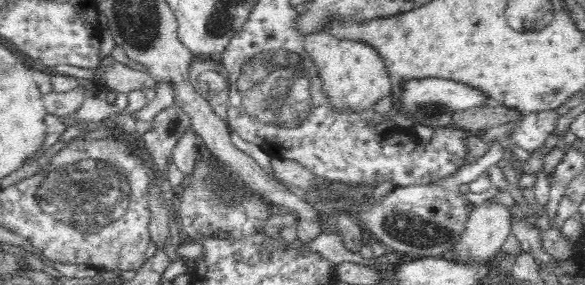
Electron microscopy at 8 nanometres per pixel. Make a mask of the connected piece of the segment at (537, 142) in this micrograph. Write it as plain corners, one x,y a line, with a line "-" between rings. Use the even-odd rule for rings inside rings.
554,110
523,114
505,142
515,143
532,153
542,147
546,138
556,129
556,124
558,112

